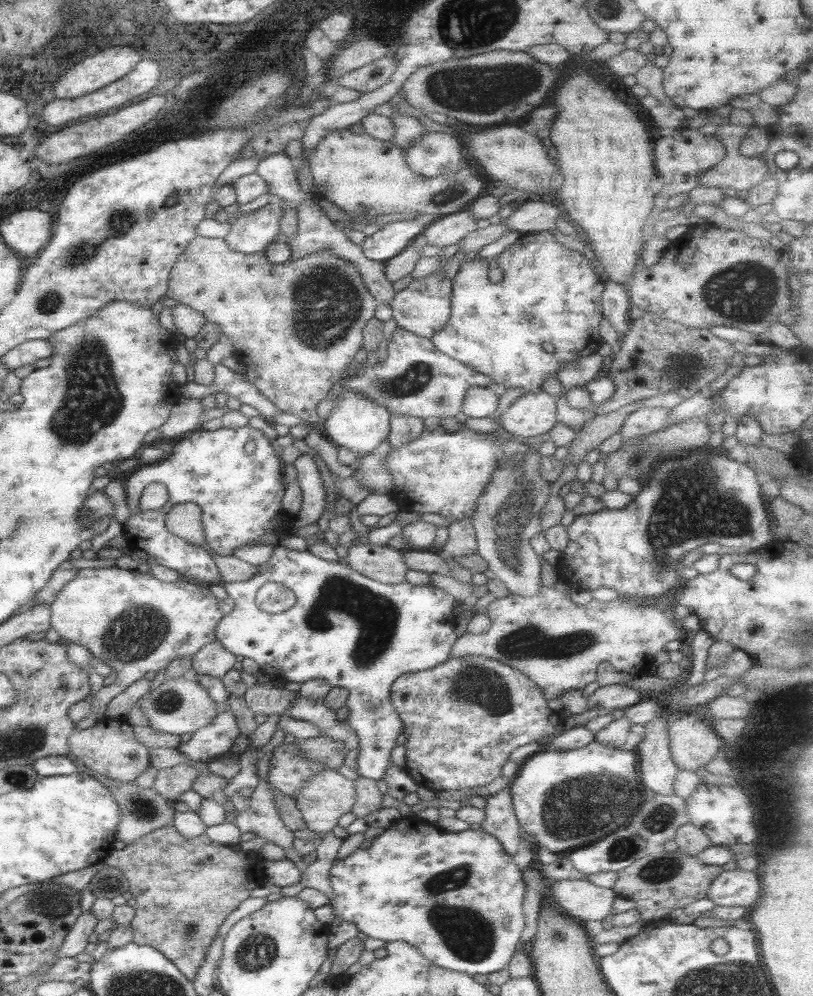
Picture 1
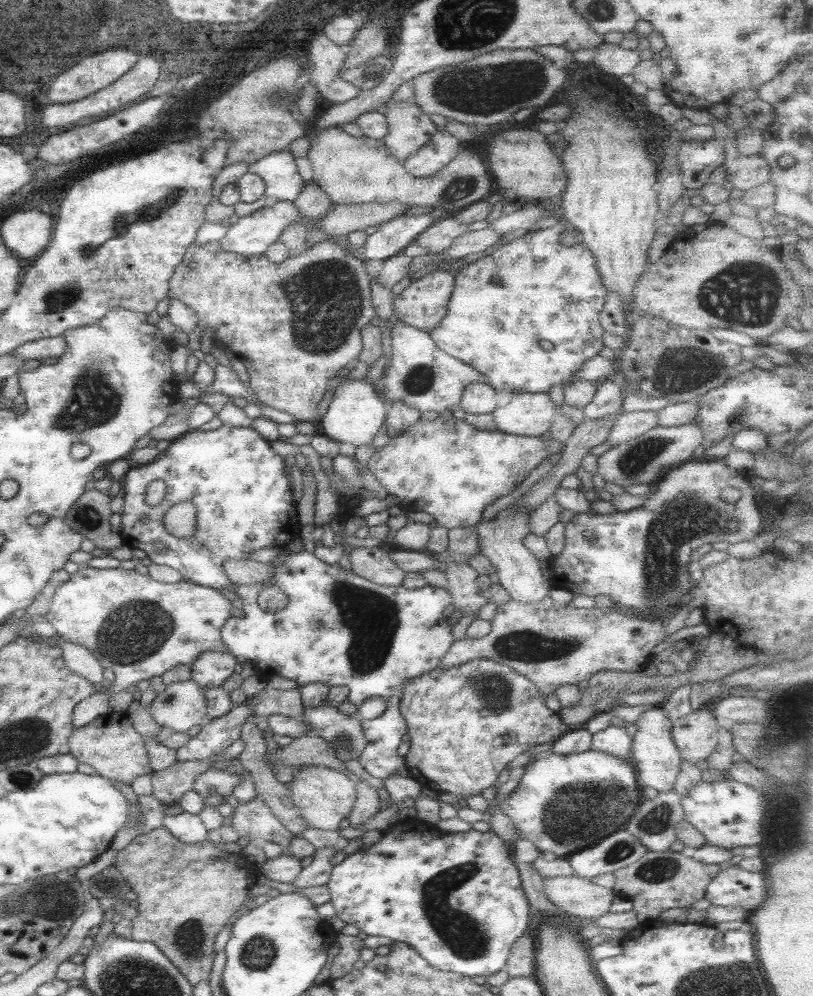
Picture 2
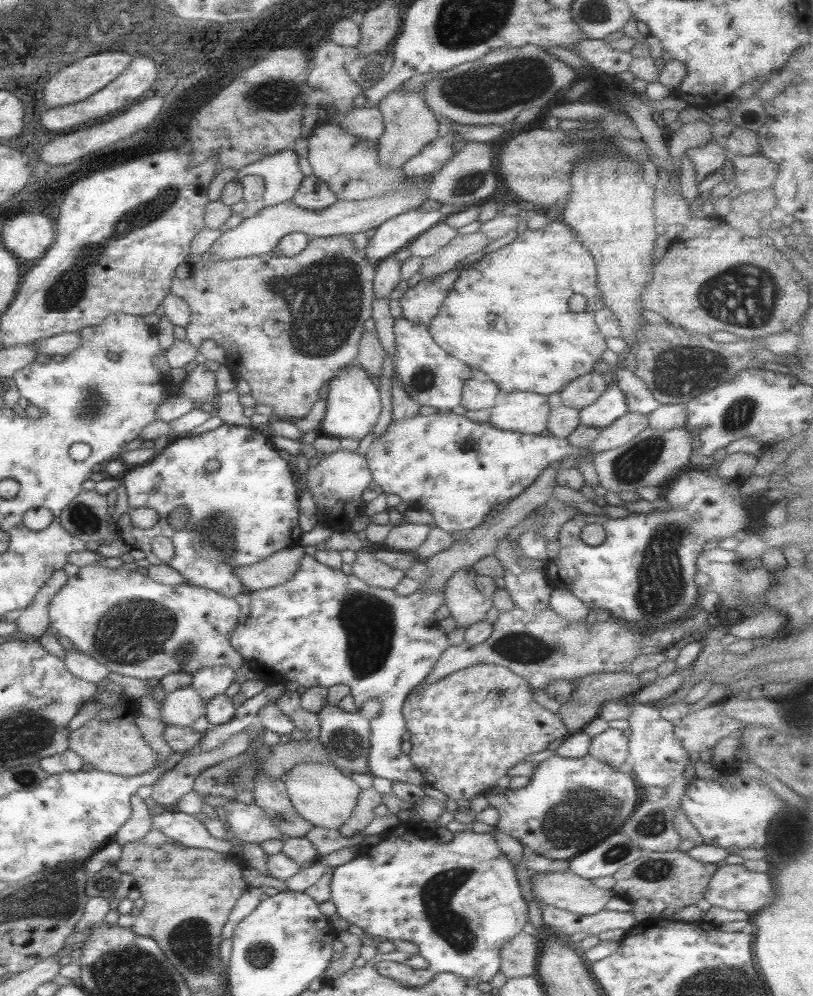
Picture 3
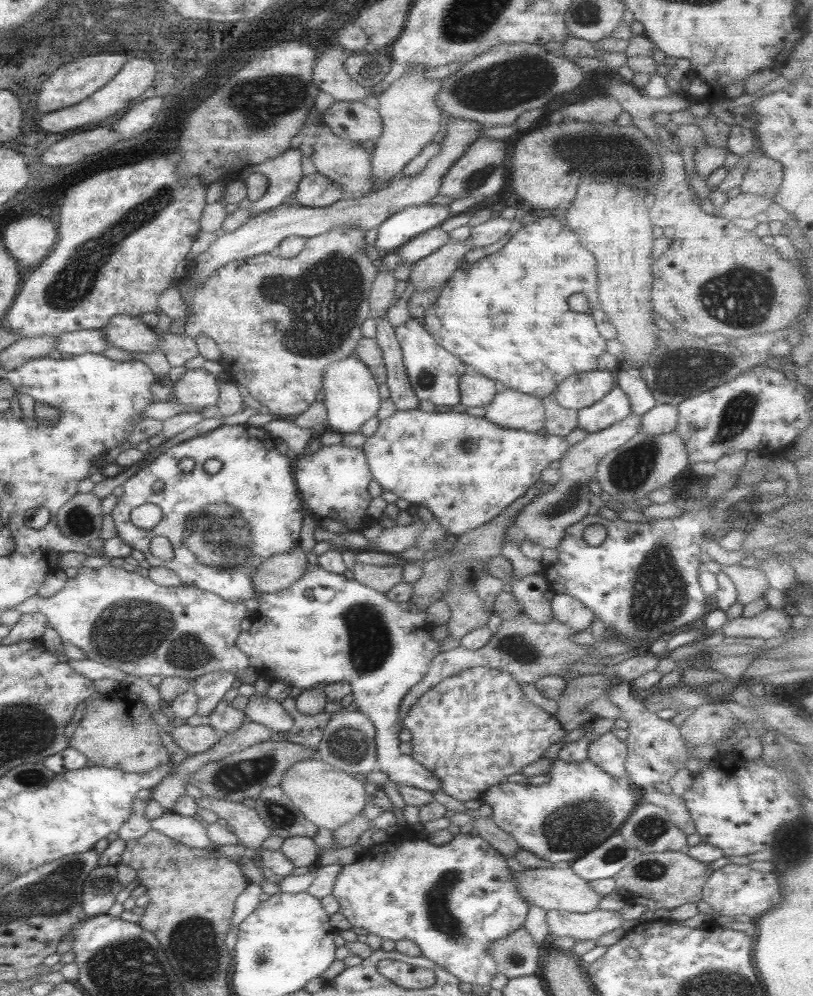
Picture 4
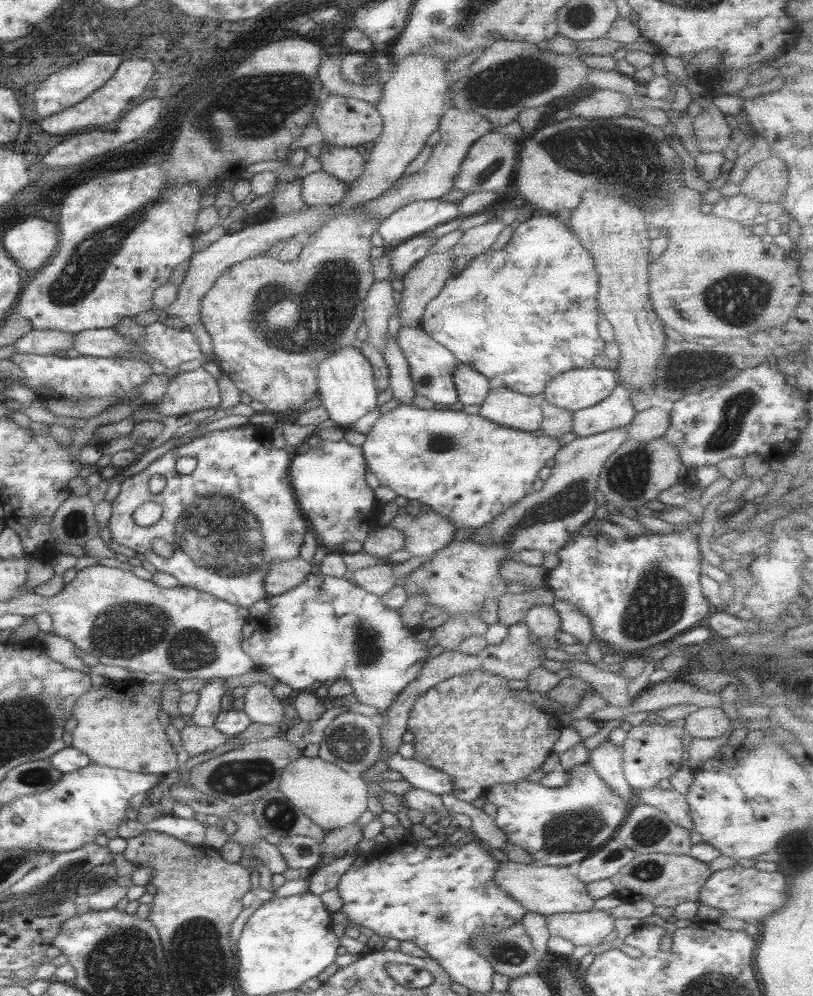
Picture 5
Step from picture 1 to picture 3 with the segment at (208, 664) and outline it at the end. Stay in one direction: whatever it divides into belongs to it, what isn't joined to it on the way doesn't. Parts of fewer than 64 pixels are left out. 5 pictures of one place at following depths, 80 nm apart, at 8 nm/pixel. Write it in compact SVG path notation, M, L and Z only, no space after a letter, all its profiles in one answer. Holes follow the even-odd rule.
M227 666L205 667L191 675L190 687L205 703L210 698L223 693L234 679L233 669Z

